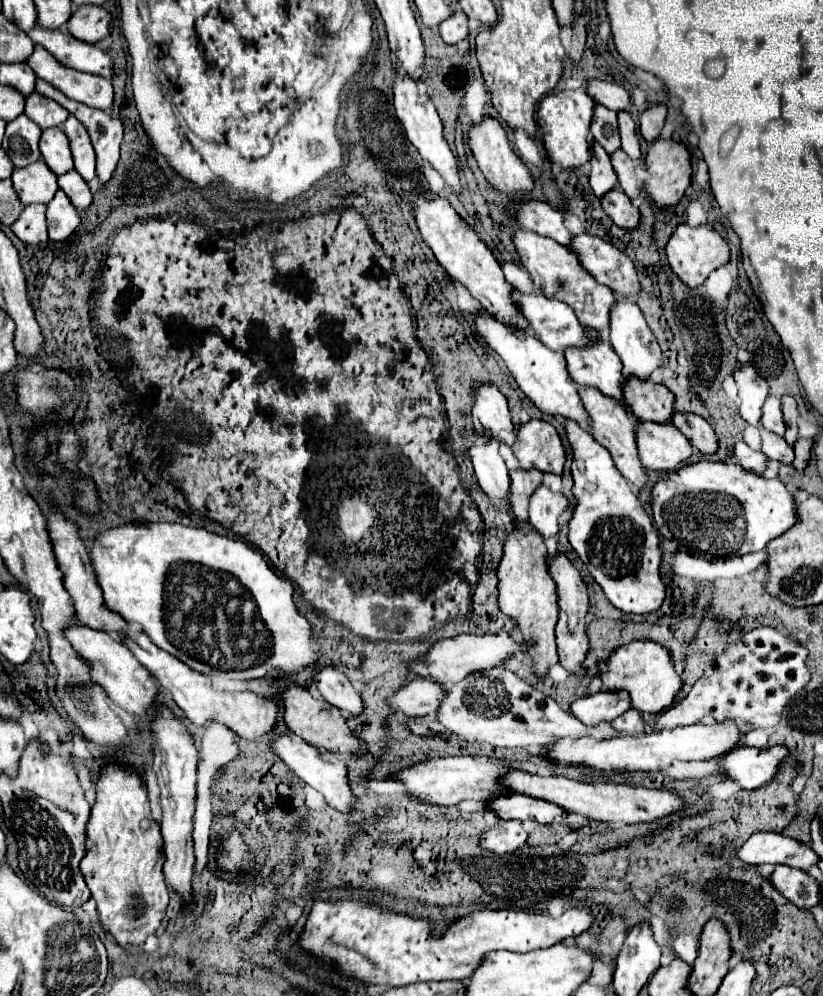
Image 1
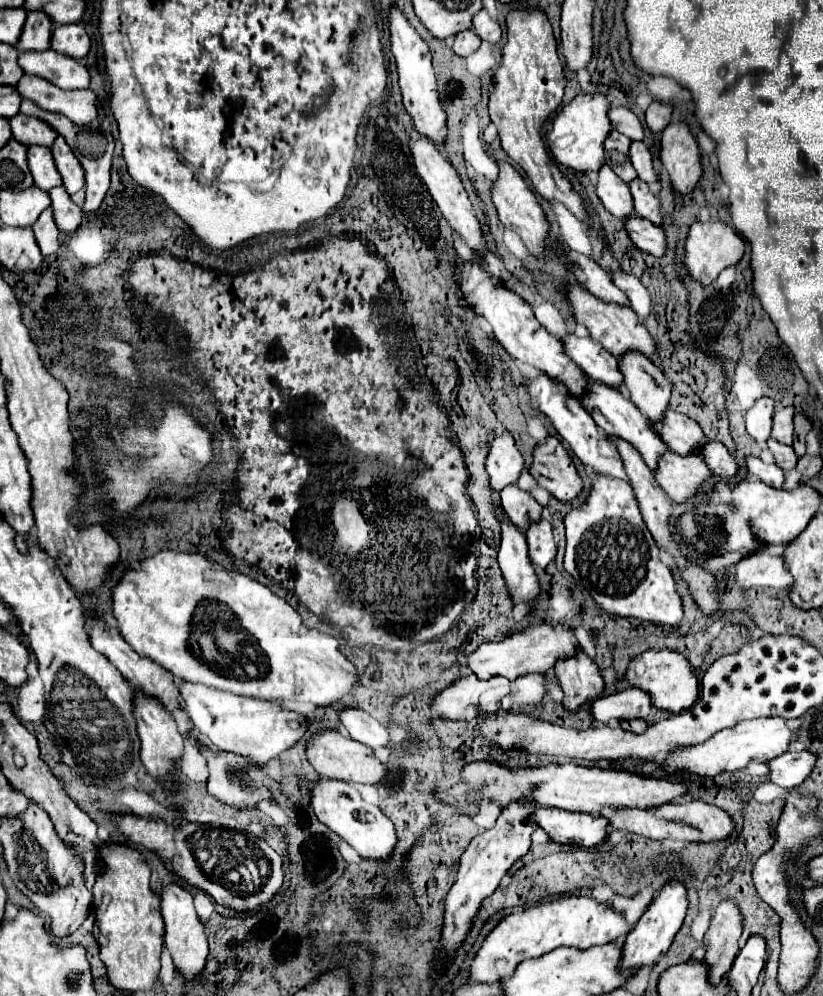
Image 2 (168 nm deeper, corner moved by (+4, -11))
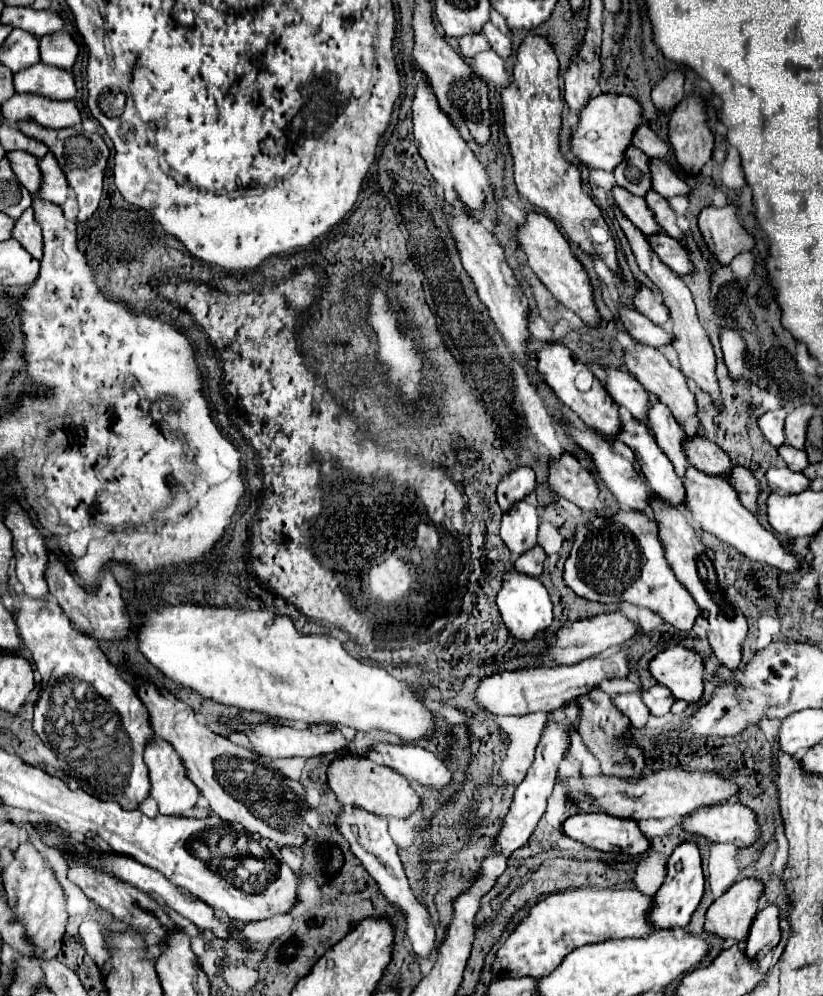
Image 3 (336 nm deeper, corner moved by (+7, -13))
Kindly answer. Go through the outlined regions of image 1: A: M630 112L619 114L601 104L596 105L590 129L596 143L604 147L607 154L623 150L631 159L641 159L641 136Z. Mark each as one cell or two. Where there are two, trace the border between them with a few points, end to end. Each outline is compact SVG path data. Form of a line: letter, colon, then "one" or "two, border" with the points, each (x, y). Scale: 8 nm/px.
A: two, border (618, 114), (617, 123), (622, 149)

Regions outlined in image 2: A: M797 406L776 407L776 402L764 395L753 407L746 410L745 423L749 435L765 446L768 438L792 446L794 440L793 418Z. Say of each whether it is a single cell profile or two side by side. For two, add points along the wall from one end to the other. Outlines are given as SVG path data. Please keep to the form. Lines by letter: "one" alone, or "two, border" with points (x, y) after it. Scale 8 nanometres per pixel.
A: two, border (777, 408), (771, 417), (770, 437)

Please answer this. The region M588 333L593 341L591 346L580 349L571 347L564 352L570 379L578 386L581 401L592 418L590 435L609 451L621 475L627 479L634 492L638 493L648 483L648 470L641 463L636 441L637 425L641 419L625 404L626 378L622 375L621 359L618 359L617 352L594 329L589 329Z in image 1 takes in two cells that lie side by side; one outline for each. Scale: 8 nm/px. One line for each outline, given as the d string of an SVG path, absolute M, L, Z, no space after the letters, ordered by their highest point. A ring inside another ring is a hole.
M589 329L589 338L593 344L588 347L576 349L575 347L568 348L564 352L570 379L576 383L576 386L583 386L600 391L605 398L609 398L621 404L627 410L636 425L640 424L641 419L629 410L629 406L625 404L624 387L626 378L622 375L621 359L618 359L617 352L614 351L610 343L604 342L599 336L599 333L594 329Z
M578 386L578 392L589 417L592 418L590 435L609 451L617 469L627 479L634 492L640 492L648 483L648 470L643 467L637 448L636 423L632 421L630 414L621 404L605 398L605 395L602 395L600 391Z

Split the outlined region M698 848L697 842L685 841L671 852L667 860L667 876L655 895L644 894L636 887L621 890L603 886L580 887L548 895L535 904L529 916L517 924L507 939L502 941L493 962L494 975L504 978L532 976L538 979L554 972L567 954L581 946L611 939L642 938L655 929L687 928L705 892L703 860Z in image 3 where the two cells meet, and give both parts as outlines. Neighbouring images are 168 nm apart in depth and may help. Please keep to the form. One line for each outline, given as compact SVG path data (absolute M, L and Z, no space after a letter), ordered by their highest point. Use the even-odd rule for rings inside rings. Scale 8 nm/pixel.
M685 841L679 844L667 860L667 876L662 886L654 895L653 911L649 917L655 929L687 928L694 911L700 904L705 892L705 878L703 874L701 851L697 842Z
M603 886L580 887L548 895L546 899L535 904L529 916L517 924L507 939L502 941L493 962L493 973L504 978L532 976L538 979L554 972L567 954L581 946L611 939L645 937L655 930L649 917L650 911L653 911L653 901L654 895L644 894L636 887L623 890Z

